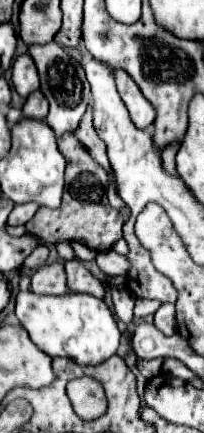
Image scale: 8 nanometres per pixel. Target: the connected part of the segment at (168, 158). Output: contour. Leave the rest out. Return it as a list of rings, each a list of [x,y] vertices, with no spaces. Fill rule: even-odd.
[[[169,145],[161,151],[161,161],[163,161],[163,167],[169,175],[177,175],[177,169],[175,169],[175,153],[177,153],[179,145]]]

